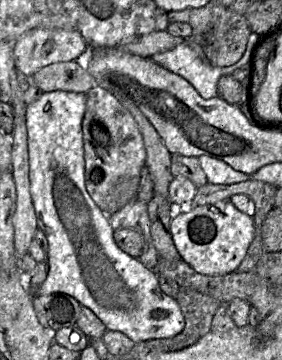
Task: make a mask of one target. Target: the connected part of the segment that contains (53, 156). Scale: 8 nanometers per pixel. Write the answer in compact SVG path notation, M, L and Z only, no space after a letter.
M64 91L44 93L27 106L30 192L37 227L44 232L49 245L48 273L36 295L63 293L72 296L82 306L91 309L107 330L122 332L136 344L174 337L185 327L185 318L177 300L161 290L157 274L116 245L109 217L99 209L86 190L82 134L85 109L86 94Z

